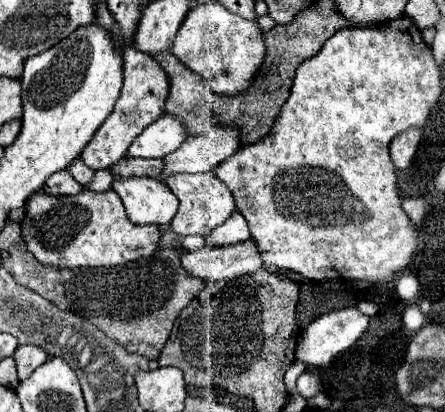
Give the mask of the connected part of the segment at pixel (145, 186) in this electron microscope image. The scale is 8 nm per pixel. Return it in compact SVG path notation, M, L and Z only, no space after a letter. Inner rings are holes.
M148 176L116 178L112 190L122 198L126 212L134 224L166 226L178 210L178 200L170 188Z

